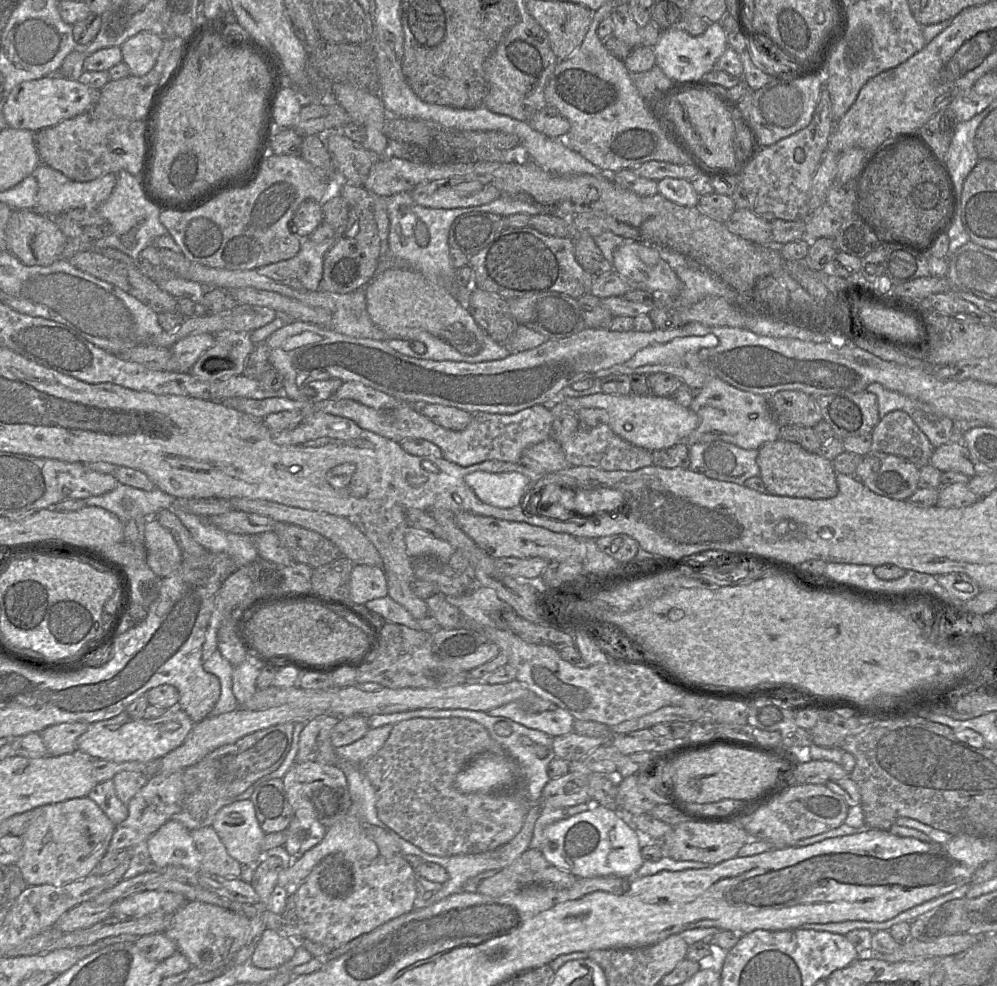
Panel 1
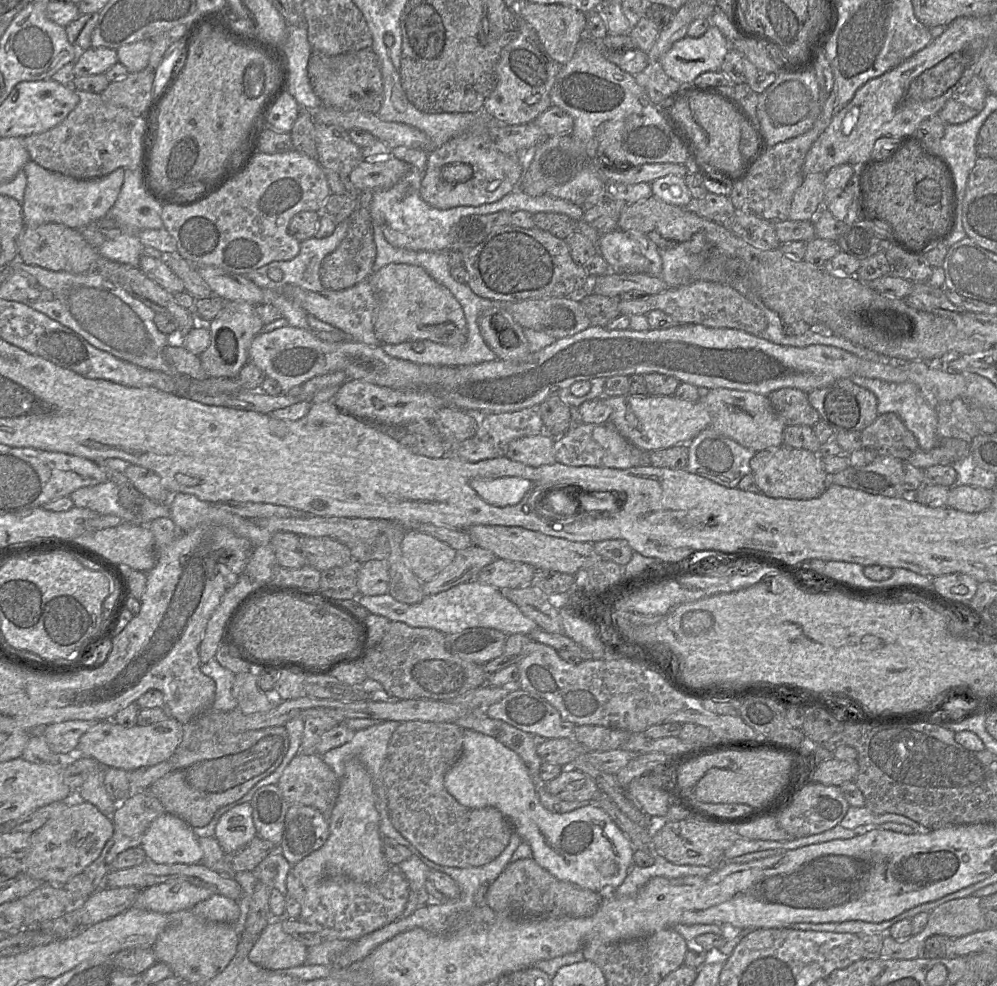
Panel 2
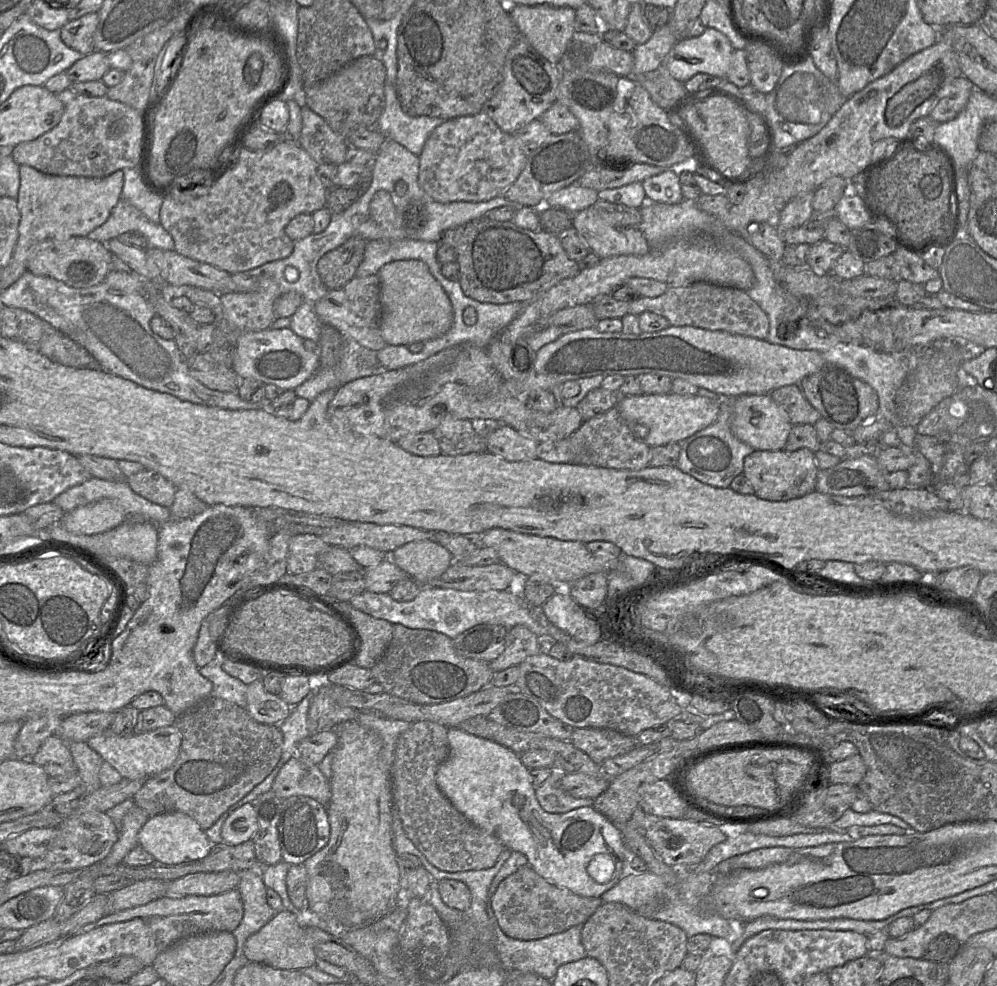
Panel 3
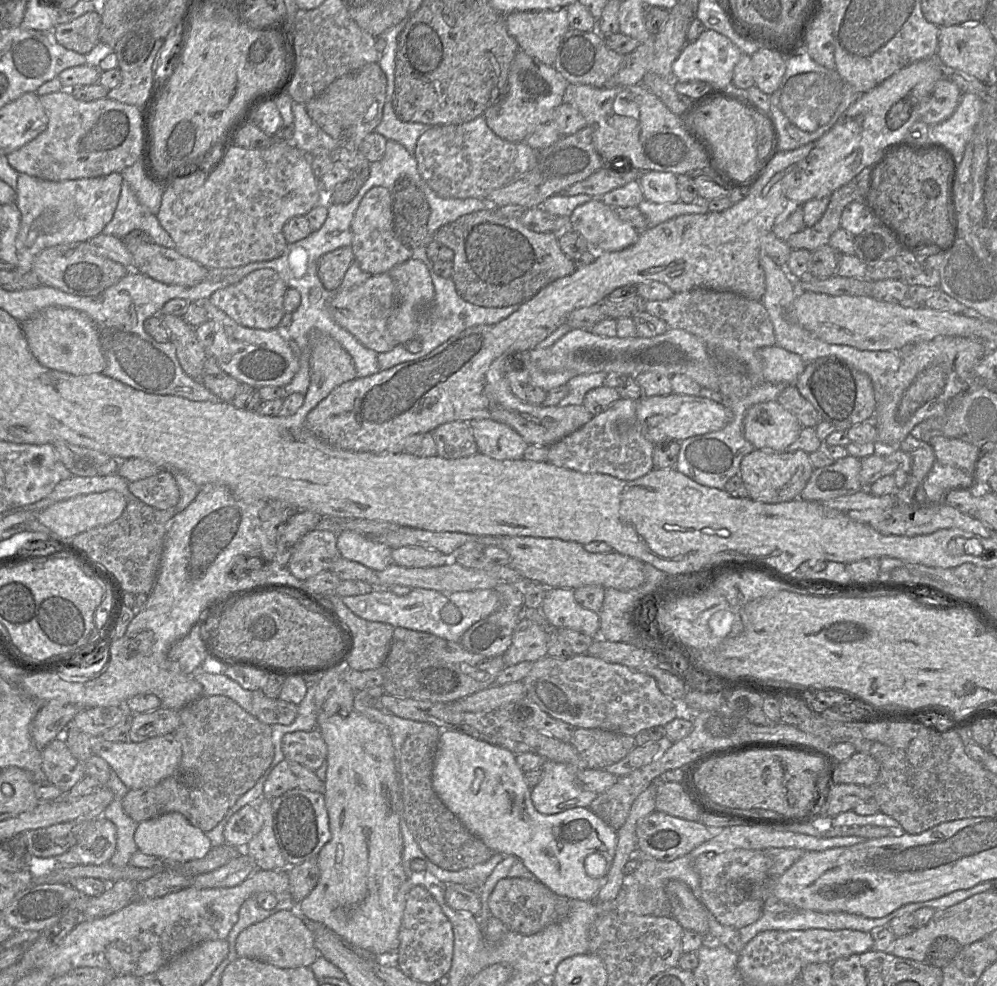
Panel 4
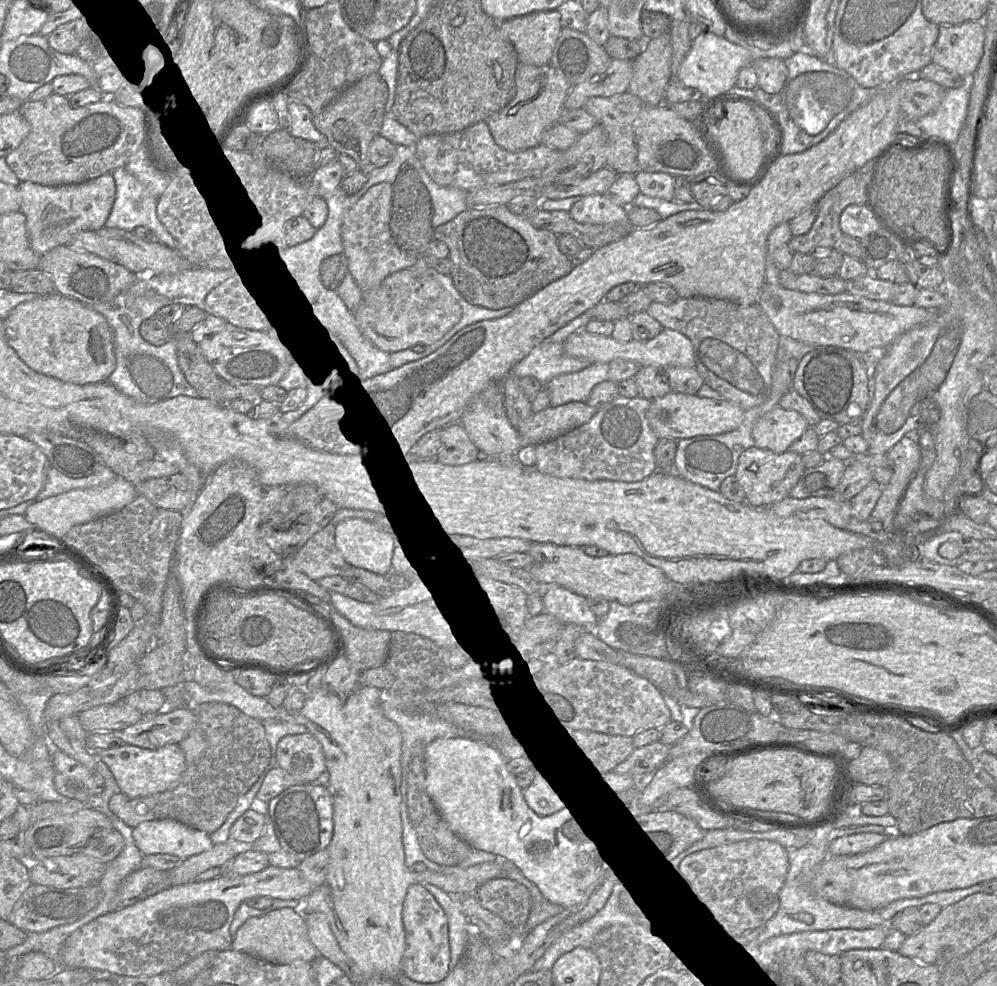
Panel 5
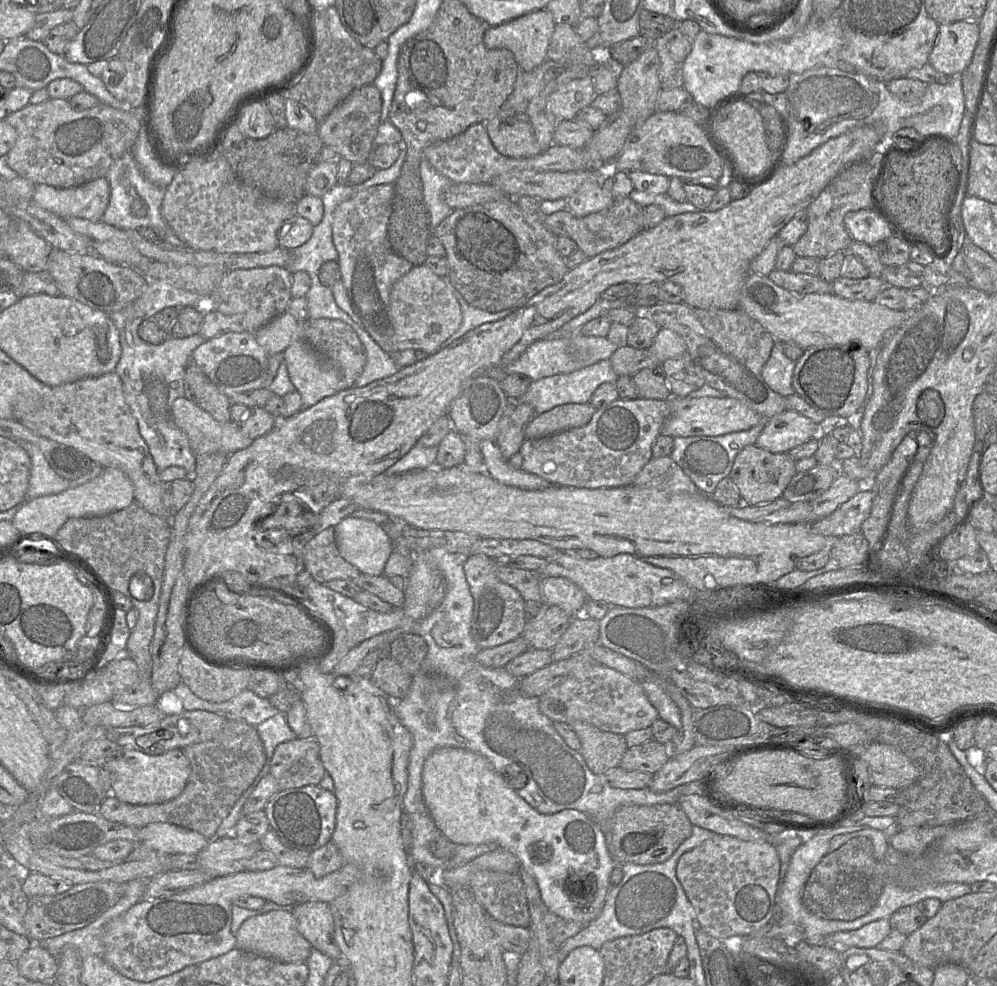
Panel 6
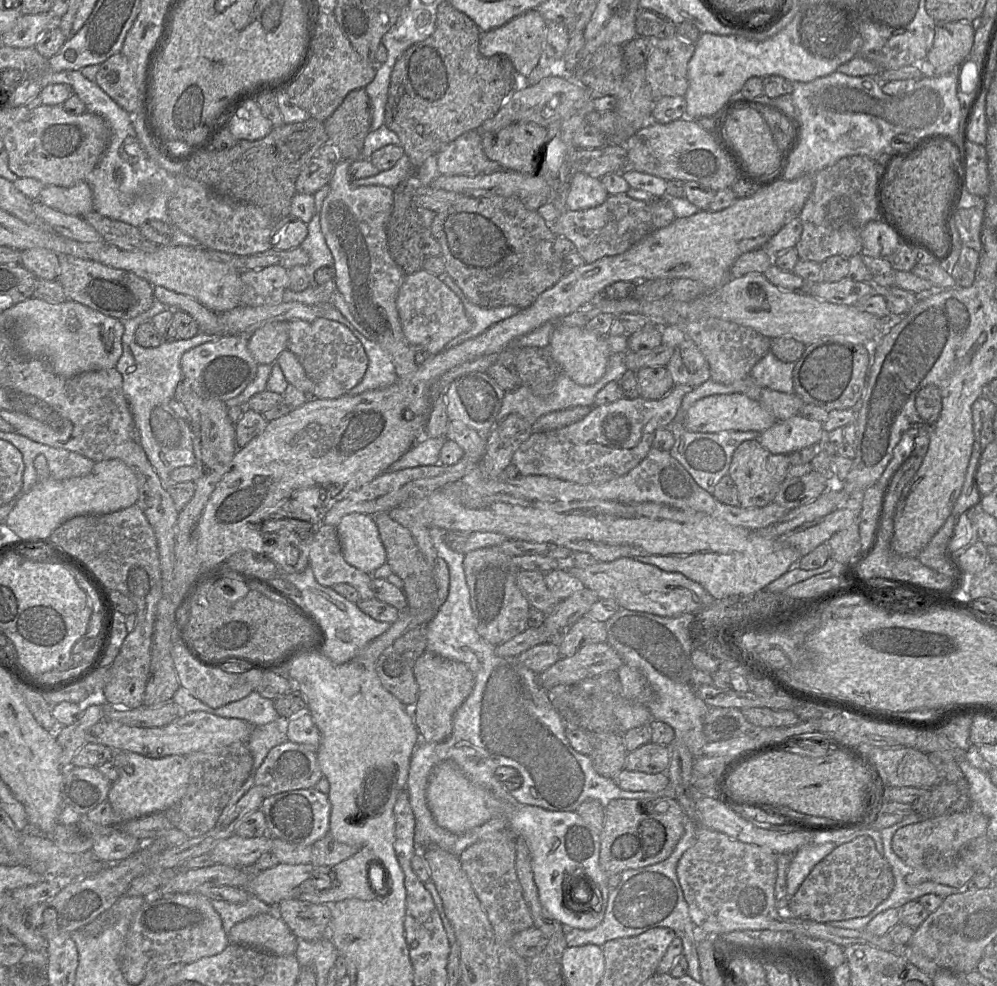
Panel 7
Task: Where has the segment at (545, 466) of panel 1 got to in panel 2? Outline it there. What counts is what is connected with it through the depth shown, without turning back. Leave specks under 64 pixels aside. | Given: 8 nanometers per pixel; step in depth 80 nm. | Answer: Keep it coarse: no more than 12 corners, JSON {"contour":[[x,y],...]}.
{"contour":[[546,432],[512,441],[505,457],[531,467],[556,463]]}

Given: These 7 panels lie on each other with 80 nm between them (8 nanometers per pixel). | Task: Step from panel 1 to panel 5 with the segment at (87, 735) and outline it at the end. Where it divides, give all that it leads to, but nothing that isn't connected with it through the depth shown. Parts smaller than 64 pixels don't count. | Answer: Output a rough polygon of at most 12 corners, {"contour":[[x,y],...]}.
{"contour":[[123,743],[94,751],[120,792],[145,797],[174,787],[179,744]]}

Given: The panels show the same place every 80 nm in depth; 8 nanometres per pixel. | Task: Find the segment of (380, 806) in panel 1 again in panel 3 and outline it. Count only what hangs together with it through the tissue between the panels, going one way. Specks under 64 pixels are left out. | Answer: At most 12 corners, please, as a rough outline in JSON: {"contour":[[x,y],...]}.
{"contour":[[417,721],[391,772],[406,835],[435,867],[485,869],[503,844],[436,783],[448,729]]}

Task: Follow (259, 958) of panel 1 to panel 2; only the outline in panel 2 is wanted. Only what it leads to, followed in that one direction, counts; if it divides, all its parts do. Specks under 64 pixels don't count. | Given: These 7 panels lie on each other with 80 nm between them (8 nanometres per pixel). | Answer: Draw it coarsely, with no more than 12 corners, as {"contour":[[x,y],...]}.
{"contour":[[273,919],[249,952],[267,970],[305,964],[307,946]]}

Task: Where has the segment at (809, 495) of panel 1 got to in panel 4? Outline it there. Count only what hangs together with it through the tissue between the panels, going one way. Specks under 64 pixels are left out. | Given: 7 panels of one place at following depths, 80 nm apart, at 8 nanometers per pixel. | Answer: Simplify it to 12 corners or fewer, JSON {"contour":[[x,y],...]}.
{"contour":[[755,448],[739,475],[750,499],[798,498],[814,467],[802,450]]}

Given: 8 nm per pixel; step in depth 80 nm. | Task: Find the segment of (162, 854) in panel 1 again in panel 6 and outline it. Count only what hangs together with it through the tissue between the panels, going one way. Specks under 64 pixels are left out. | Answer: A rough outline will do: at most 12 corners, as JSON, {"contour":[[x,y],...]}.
{"contour":[[171,823],[140,828],[140,843],[159,853],[197,855],[209,840]]}

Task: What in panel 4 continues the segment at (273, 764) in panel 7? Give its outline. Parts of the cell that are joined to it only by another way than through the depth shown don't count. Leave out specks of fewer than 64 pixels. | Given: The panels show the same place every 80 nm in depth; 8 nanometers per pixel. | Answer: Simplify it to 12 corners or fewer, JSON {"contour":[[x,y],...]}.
{"contour":[[318,729],[287,733],[285,759],[316,771],[327,758]]}

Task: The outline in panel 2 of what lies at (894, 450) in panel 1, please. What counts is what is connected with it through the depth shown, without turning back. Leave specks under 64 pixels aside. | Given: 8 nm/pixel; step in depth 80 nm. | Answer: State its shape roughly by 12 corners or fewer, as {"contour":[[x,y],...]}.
{"contour":[[895,413],[861,432],[862,446],[915,452],[919,444]]}

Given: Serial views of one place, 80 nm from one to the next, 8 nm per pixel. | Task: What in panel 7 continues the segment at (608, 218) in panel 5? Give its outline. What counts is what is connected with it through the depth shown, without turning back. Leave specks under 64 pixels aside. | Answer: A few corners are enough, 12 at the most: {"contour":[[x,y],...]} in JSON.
{"contour":[[574,173],[566,209],[585,210],[609,196],[601,180]]}

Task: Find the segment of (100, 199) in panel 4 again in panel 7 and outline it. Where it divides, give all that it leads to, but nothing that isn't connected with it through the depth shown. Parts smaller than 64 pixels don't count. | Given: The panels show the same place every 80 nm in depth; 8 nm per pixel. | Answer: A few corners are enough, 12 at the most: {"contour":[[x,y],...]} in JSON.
{"contour":[[86,181],[46,185],[37,200],[71,216],[93,211]]}

